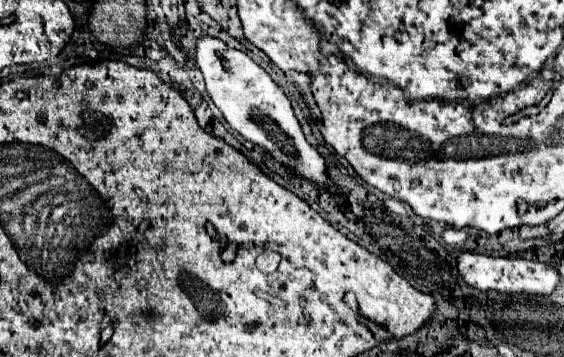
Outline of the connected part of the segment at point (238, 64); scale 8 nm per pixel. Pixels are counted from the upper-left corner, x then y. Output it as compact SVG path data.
M203 37L197 43L197 67L201 69L207 85L207 93L221 109L227 123L241 133L247 141L265 147L277 161L293 167L293 171L309 181L327 183L325 159L311 147L301 131L301 125L291 109L291 103L283 89L243 51L231 49L219 39Z

